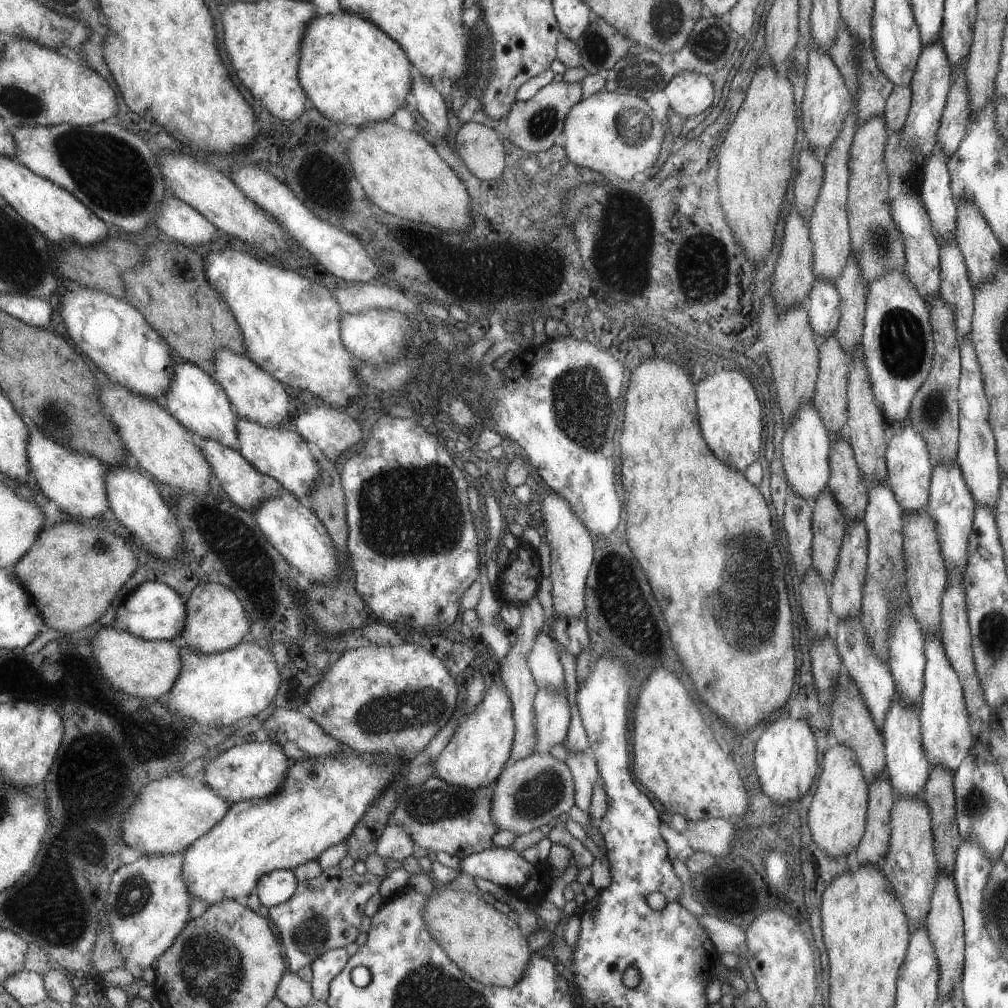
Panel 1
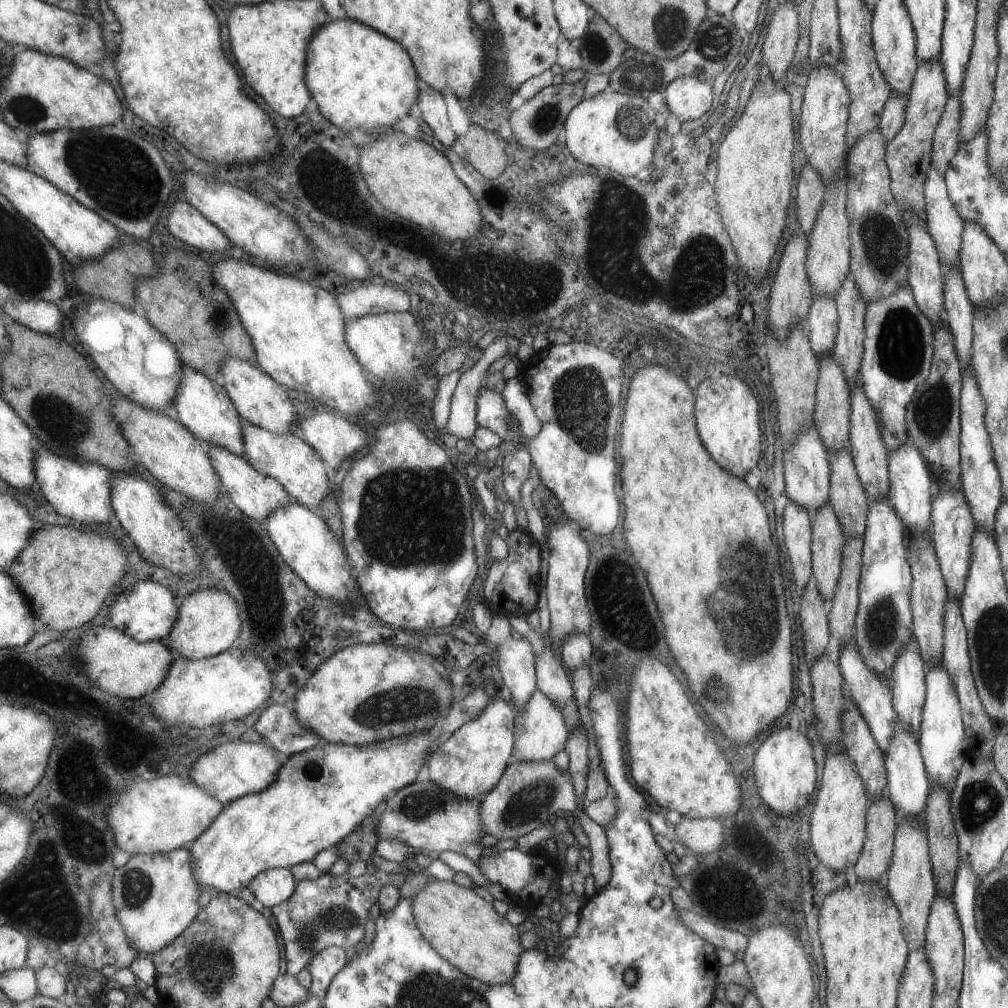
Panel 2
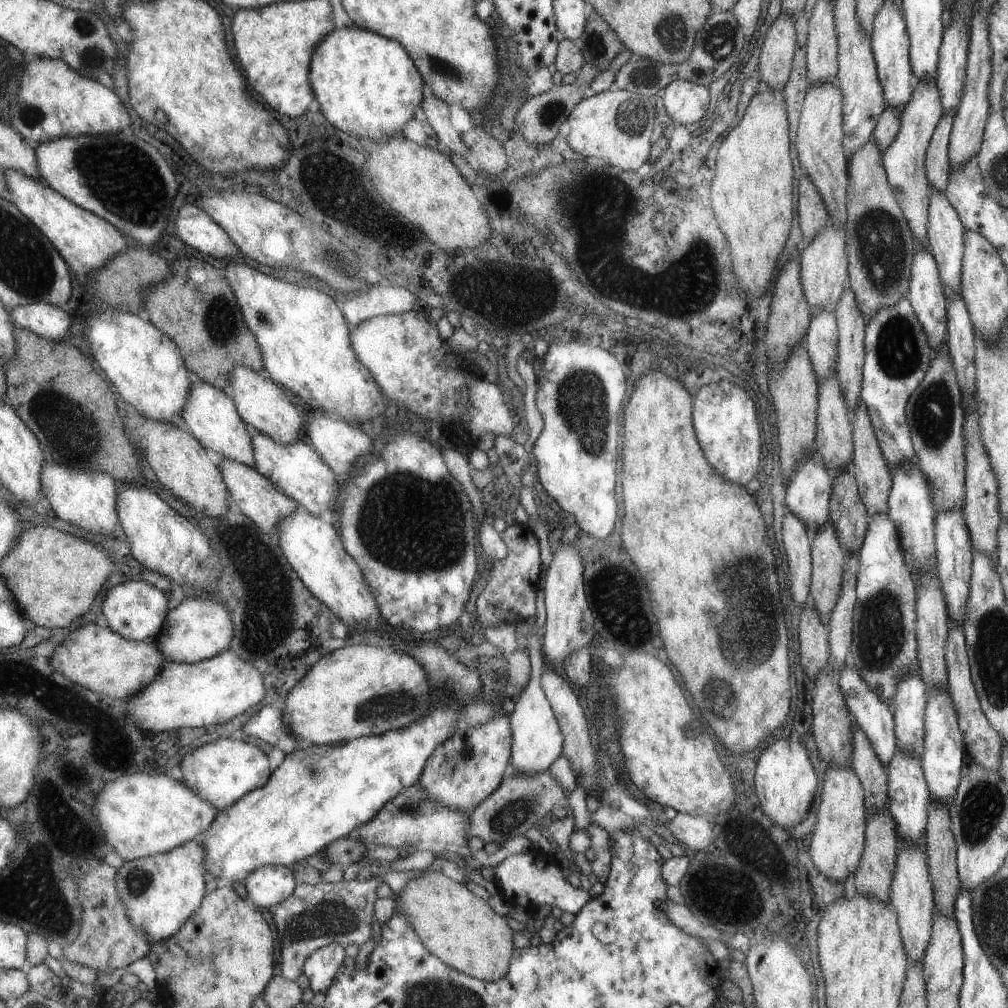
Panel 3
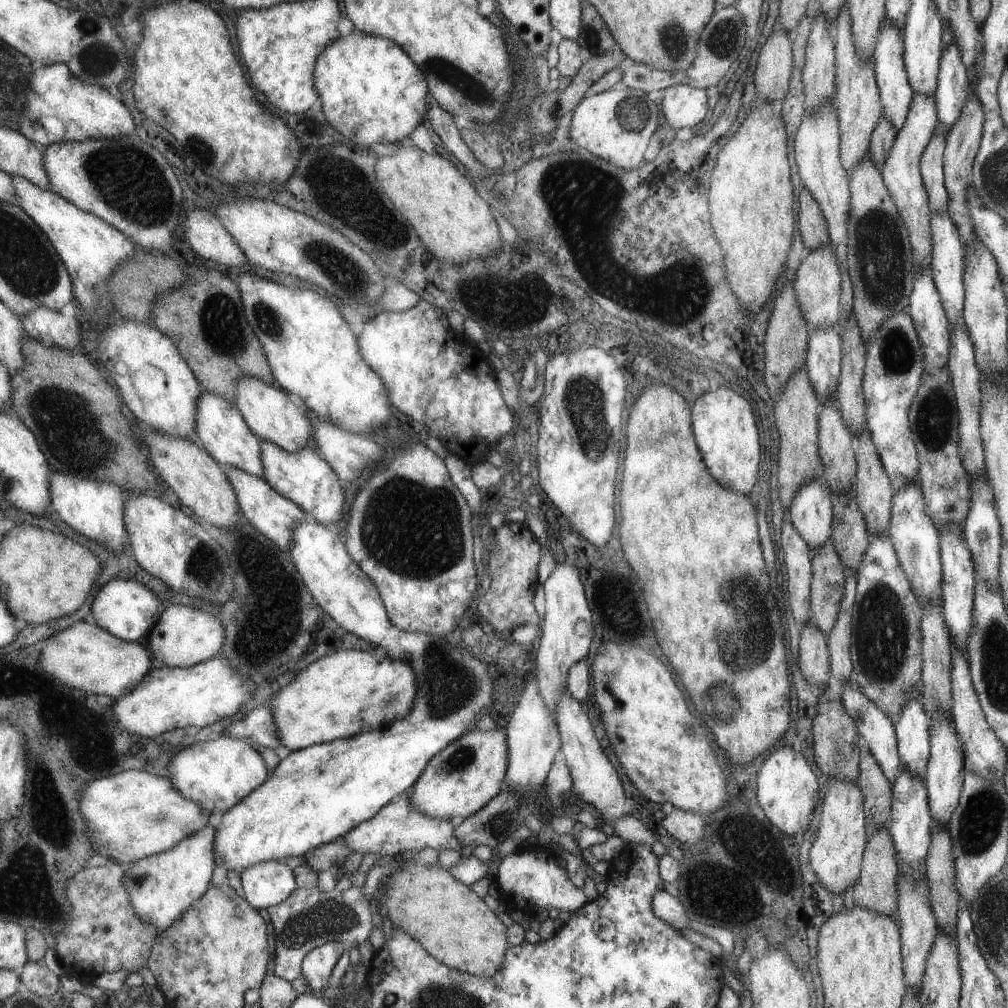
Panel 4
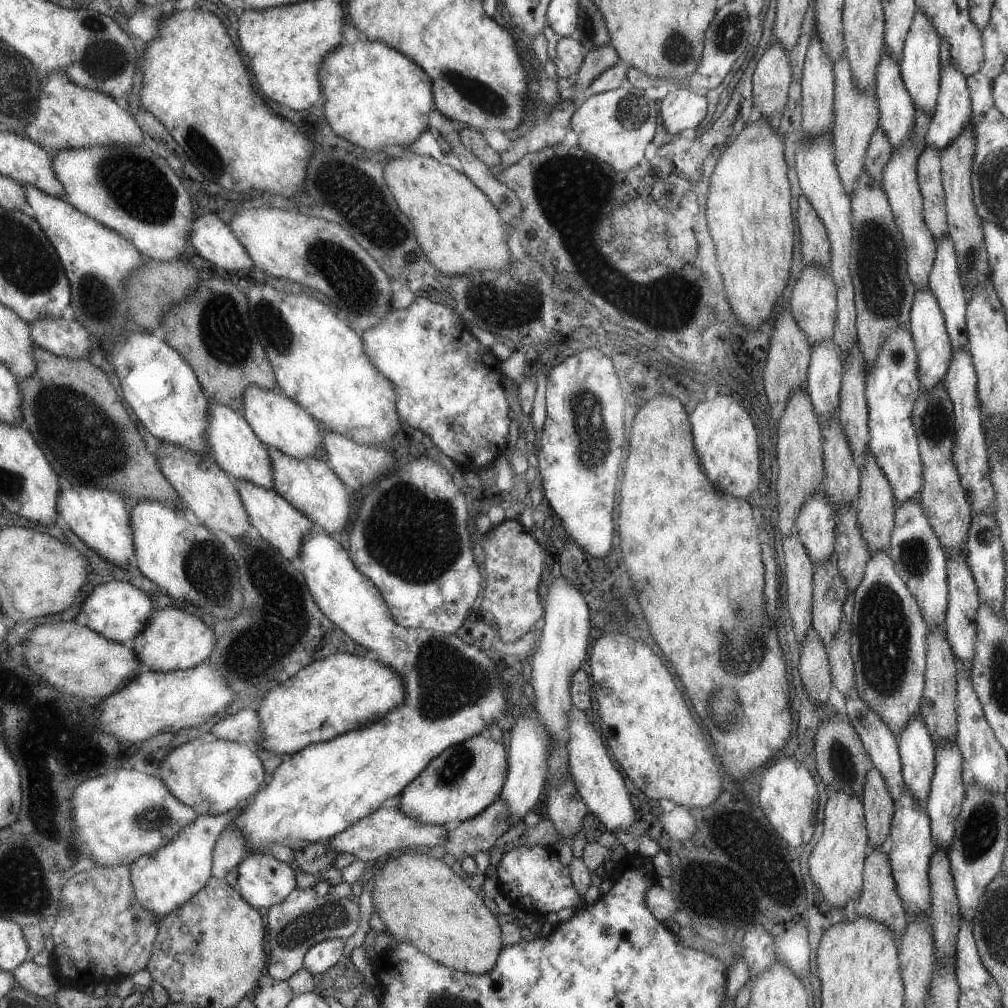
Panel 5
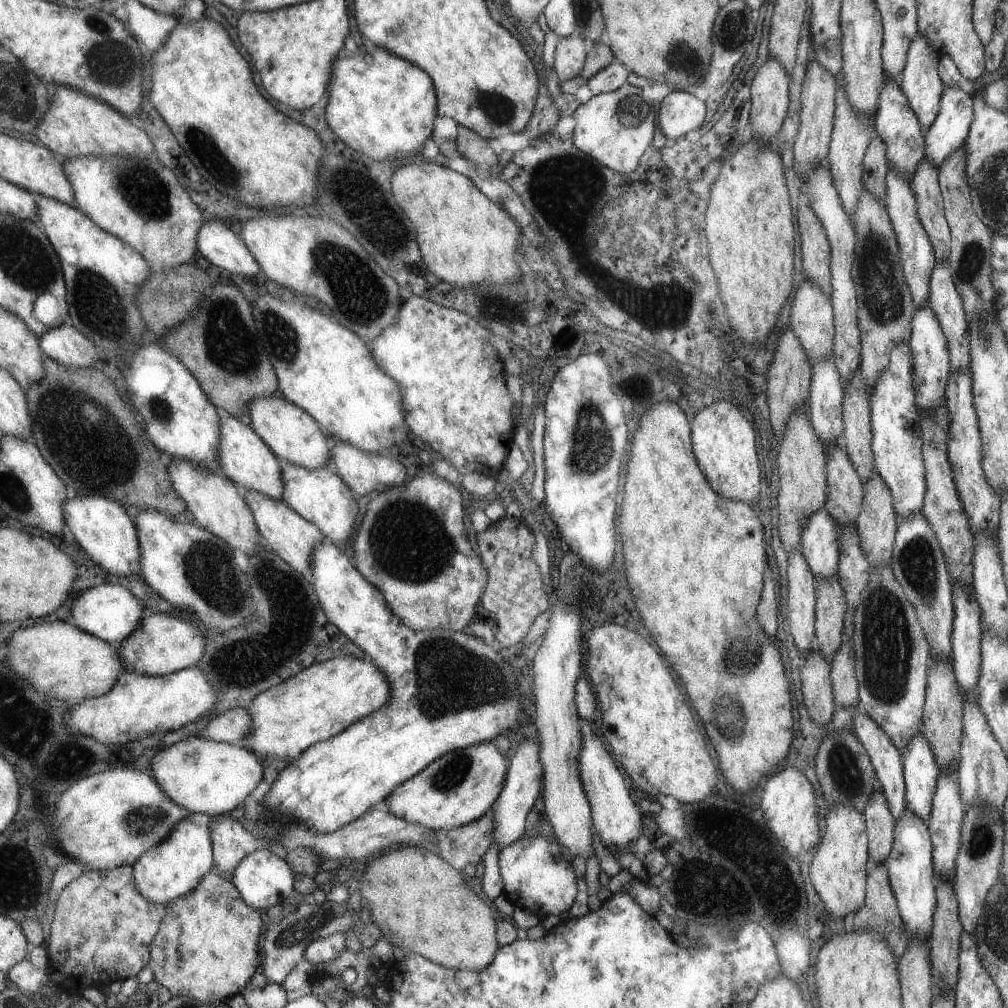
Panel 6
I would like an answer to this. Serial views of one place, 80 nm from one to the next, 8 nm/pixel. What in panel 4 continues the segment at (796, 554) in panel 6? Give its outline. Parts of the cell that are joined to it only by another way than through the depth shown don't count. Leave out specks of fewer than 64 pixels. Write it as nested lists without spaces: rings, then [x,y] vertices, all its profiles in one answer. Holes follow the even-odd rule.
[[[789,518],[783,520],[779,536],[787,574],[789,608],[794,620],[803,626],[809,614],[809,582],[812,582],[812,570],[809,570],[811,549],[807,548],[807,543],[799,536]]]

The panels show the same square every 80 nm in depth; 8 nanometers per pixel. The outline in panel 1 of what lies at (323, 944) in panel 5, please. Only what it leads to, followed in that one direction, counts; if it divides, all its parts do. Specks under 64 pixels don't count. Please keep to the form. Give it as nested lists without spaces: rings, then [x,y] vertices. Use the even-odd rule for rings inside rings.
[[[344,947],[329,949],[317,957],[317,960],[311,965],[313,968],[311,983],[315,1000],[326,1002],[332,978],[341,972],[347,962],[348,957]]]

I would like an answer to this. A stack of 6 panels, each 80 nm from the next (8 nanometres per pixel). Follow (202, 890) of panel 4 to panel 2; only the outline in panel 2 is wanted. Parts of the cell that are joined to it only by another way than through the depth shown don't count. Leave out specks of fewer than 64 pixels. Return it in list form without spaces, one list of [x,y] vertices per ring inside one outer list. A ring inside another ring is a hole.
[[[183,847],[163,855],[135,855],[125,866],[112,872],[117,918],[125,928],[127,942],[139,957],[153,956],[173,944],[201,913],[199,896],[203,888],[193,876],[191,862],[189,847]]]

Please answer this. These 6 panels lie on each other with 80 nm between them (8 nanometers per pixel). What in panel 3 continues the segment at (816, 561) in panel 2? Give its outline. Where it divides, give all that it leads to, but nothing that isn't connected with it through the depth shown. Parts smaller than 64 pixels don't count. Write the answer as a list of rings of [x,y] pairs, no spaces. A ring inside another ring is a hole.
[[[827,521],[817,528],[812,542],[812,593],[811,603],[825,626],[836,606],[841,586],[841,572],[846,565],[835,527]]]

